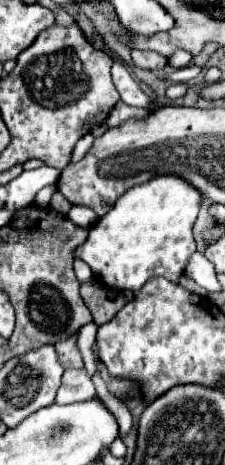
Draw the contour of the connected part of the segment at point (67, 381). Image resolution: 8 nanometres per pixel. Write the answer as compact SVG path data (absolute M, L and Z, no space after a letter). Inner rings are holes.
M66 369L62 375L62 387L58 389L58 403L76 403L86 401L96 395L94 385L86 373L86 369Z

